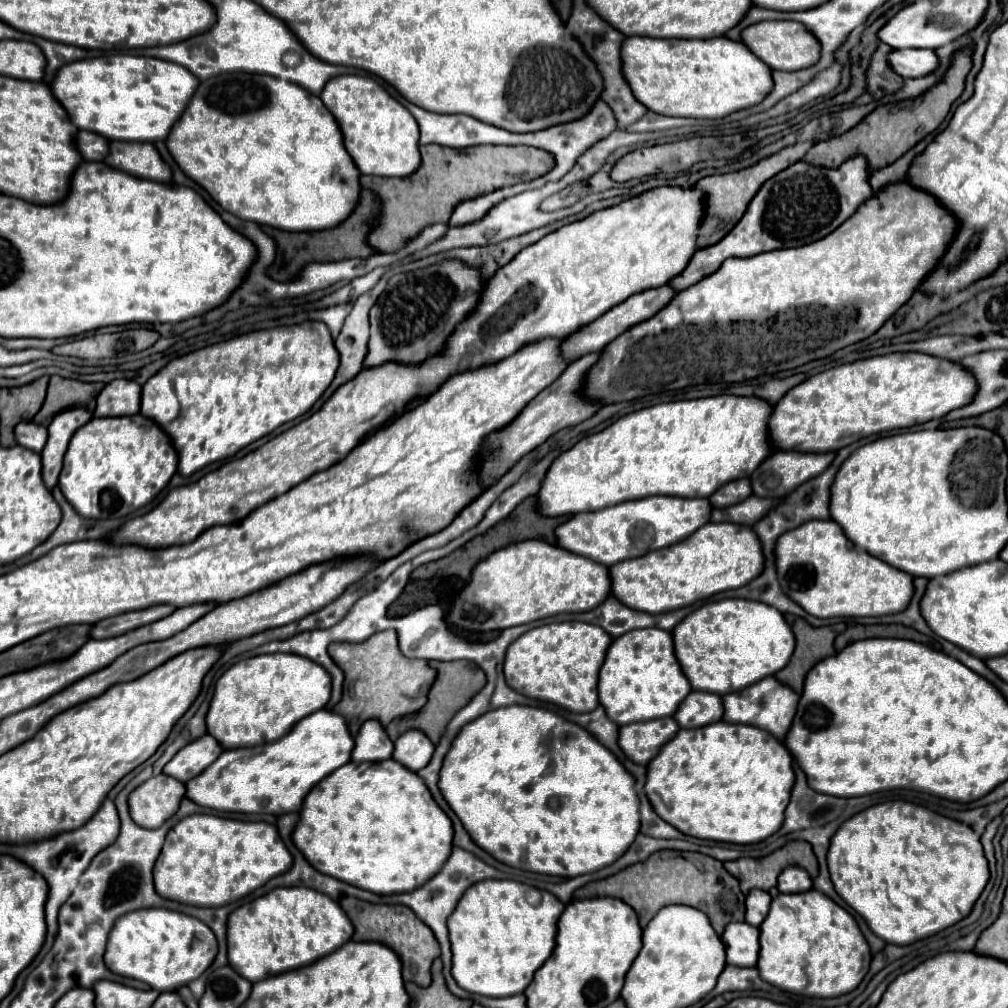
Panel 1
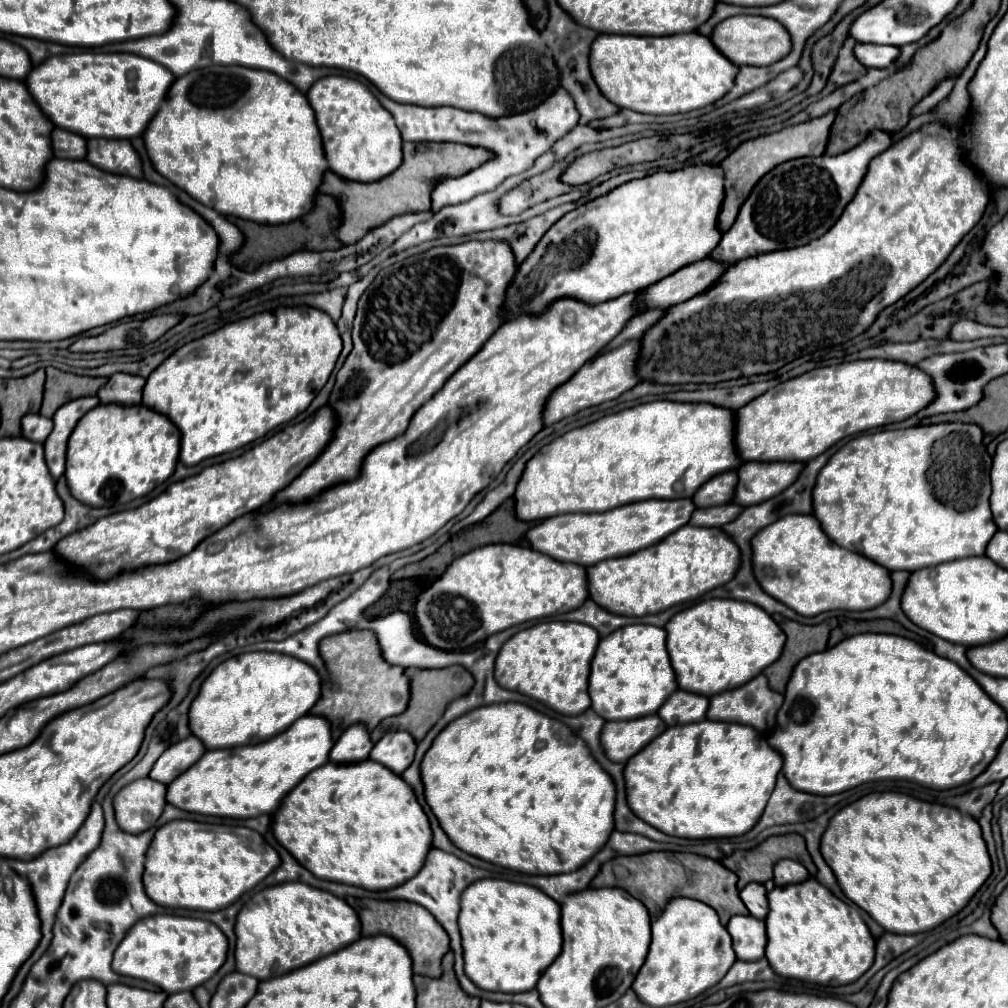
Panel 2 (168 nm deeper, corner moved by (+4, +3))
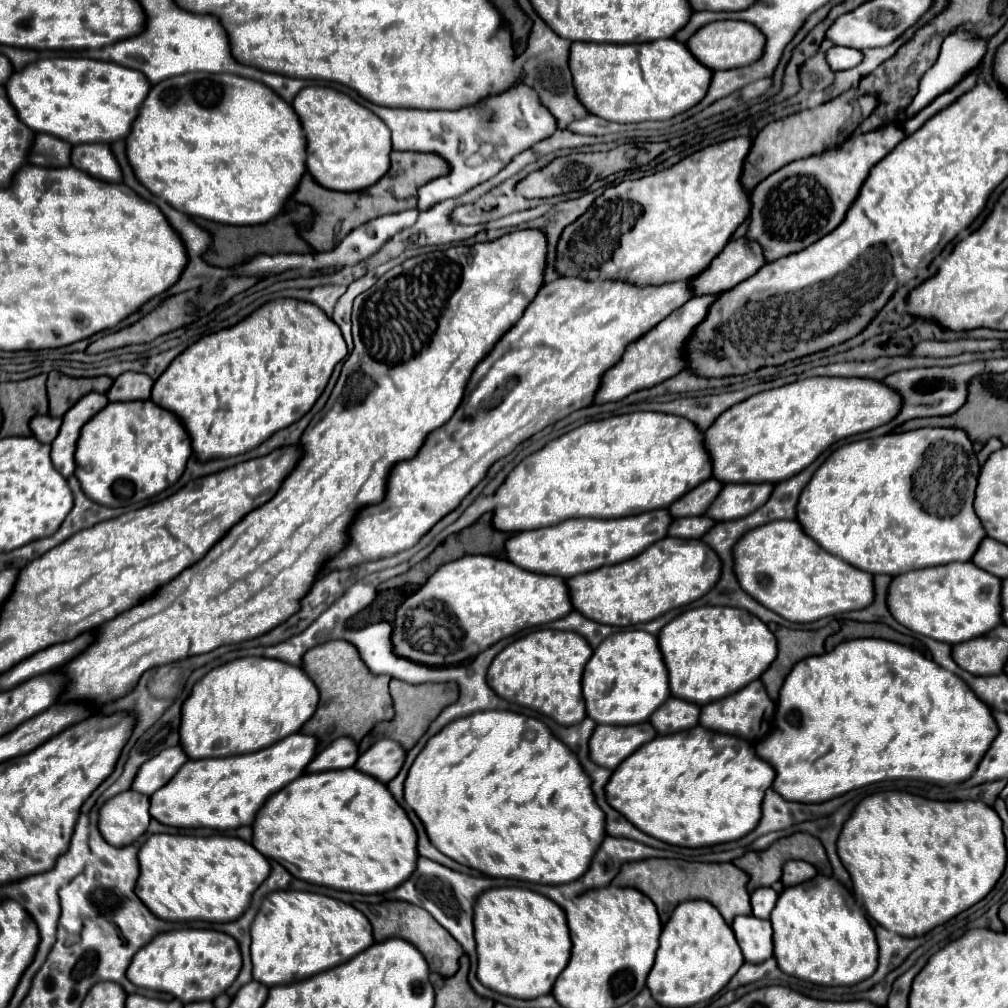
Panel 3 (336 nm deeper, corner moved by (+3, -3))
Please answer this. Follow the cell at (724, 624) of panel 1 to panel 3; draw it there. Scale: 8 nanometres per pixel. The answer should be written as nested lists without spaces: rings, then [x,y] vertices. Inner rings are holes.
[[[702,606],[678,614],[658,634],[672,696],[698,706],[726,698],[760,674],[776,658],[776,638],[768,626],[742,608]]]

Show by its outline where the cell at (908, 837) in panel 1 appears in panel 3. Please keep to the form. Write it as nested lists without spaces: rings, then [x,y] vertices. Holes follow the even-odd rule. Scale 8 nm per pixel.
[[[880,792],[864,798],[844,822],[836,842],[842,866],[852,880],[856,902],[886,930],[914,938],[948,922],[980,902],[998,882],[1006,866],[1002,822],[984,802],[936,802],[906,792]]]

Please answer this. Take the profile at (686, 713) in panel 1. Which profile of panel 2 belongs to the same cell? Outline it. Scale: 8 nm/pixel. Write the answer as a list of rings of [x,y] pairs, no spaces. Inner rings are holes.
[[[675,690],[667,702],[659,708],[659,718],[667,724],[667,726],[675,726],[675,724],[689,724],[695,720],[703,720],[705,712],[707,712],[707,704],[709,700],[701,694],[693,694],[693,692],[685,692],[685,690]]]

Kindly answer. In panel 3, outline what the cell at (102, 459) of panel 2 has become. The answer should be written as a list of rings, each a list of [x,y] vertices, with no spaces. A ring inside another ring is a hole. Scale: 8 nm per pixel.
[[[150,400],[114,402],[84,424],[74,454],[74,476],[92,502],[120,508],[148,500],[172,486],[182,476],[190,454],[190,436],[172,412]]]

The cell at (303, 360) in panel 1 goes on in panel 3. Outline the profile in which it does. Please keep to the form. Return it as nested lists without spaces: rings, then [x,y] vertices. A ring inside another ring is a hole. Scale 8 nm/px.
[[[278,298],[232,328],[208,334],[172,360],[154,382],[152,402],[180,418],[192,438],[194,456],[200,462],[230,458],[254,450],[274,432],[298,422],[324,392],[334,366],[348,354],[340,328],[332,318],[320,314],[310,302]]]

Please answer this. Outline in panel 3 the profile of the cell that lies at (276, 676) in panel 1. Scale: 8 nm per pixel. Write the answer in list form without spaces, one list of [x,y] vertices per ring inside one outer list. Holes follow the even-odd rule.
[[[238,658],[210,670],[182,706],[180,746],[192,760],[248,754],[298,732],[316,712],[320,694],[302,668],[274,658]]]

